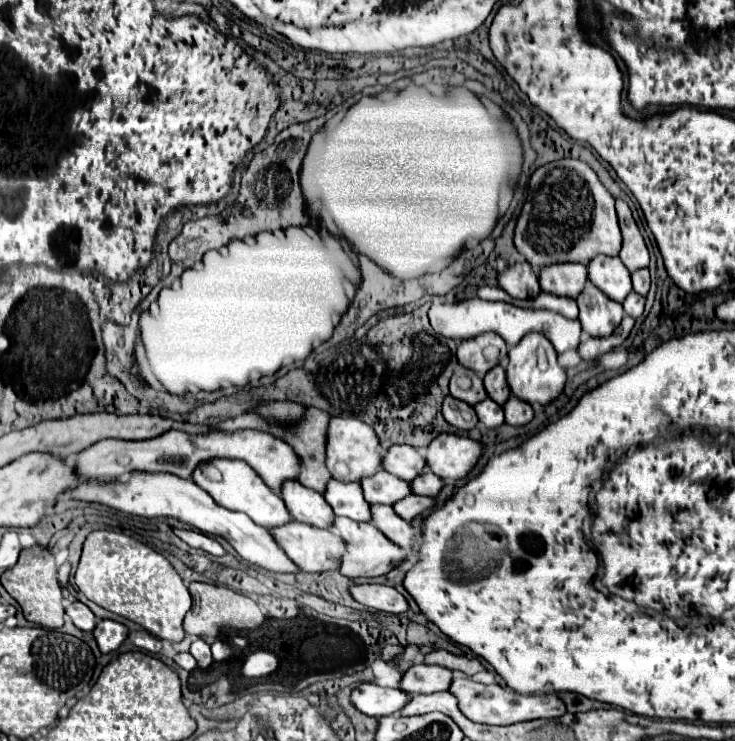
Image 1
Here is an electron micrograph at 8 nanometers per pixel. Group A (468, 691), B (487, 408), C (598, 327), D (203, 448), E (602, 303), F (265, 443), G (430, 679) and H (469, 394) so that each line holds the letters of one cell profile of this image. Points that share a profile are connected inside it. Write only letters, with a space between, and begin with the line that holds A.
A
B
C E
D F
G
H

